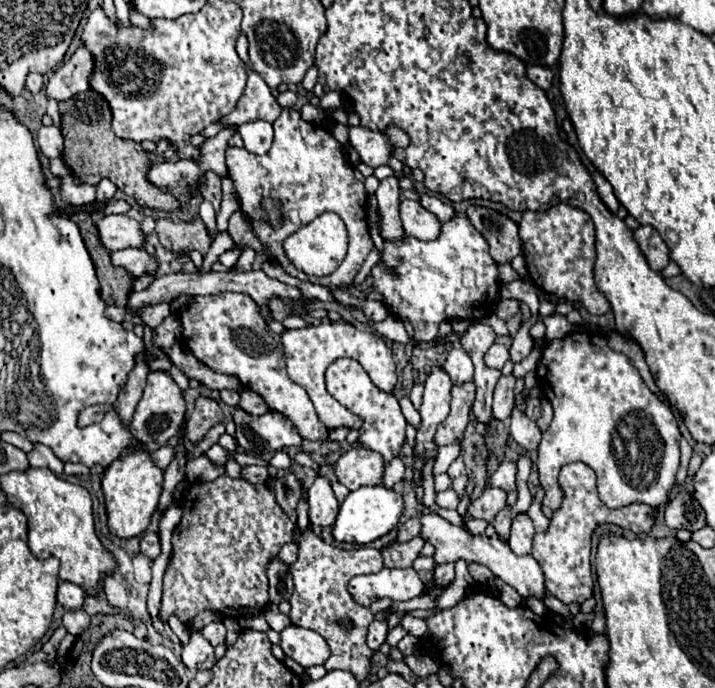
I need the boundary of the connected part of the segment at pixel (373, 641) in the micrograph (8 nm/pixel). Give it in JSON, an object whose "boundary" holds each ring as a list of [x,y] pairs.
{"boundary":[[[373,620],[367,628],[367,646],[371,650],[379,650],[379,646],[385,642],[385,638],[387,638],[387,622]]]}

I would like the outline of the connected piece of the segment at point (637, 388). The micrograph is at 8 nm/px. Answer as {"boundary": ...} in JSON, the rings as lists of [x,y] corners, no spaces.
{"boundary":[[[573,332],[563,338],[545,340],[543,356],[537,364],[537,384],[553,406],[553,420],[537,450],[539,480],[545,490],[543,506],[557,510],[563,504],[563,492],[557,480],[559,470],[575,460],[587,464],[597,474],[599,498],[609,508],[623,508],[633,502],[651,506],[665,504],[679,470],[681,432],[669,406],[659,400],[639,376],[639,370],[623,352],[615,352],[601,332]]]}

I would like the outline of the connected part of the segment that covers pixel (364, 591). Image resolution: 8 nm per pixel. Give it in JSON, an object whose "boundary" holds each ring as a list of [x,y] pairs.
{"boundary":[[[383,568],[371,576],[355,576],[349,584],[359,604],[369,606],[379,598],[411,600],[423,594],[423,582],[413,568]]]}

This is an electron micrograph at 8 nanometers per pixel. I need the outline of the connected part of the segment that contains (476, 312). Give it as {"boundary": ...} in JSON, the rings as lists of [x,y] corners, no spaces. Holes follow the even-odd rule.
{"boundary":[[[455,216],[449,222],[445,222],[439,240],[433,240],[433,242],[421,242],[421,240],[415,240],[413,236],[407,236],[407,240],[403,240],[403,244],[387,244],[385,242],[383,258],[373,268],[371,276],[375,280],[375,290],[379,290],[385,296],[385,304],[389,306],[391,314],[401,320],[405,316],[409,318],[409,322],[413,324],[413,330],[415,330],[415,334],[413,334],[415,340],[429,342],[429,340],[437,338],[437,328],[445,320],[485,318],[495,310],[495,306],[499,302],[497,264],[489,256],[487,242],[483,240],[483,236],[479,236],[479,232],[475,232],[475,228],[471,228],[471,222],[465,216]],[[387,266],[391,266],[395,270],[395,276],[389,274],[387,270],[383,270]]]}

